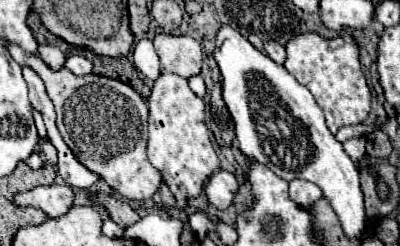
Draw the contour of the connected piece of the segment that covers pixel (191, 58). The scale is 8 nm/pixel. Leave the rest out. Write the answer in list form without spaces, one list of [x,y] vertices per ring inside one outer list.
[[[156,34],[154,38],[156,54],[160,56],[162,74],[178,74],[182,78],[192,78],[200,74],[202,68],[202,48],[190,36]]]

